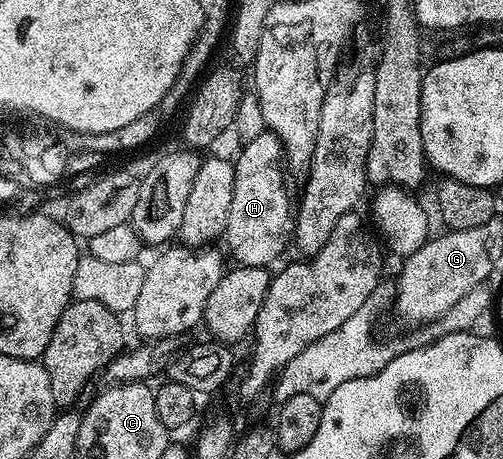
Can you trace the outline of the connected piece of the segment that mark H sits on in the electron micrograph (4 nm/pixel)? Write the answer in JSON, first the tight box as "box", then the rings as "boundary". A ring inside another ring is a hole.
{"box":[224,131,292,267],"boundary":[[[263,131],[262,133],[256,135],[251,141],[245,142],[241,146],[243,149],[239,151],[238,157],[234,161],[234,186],[232,187],[232,201],[231,206],[228,207],[228,219],[226,220],[226,231],[224,234],[224,242],[226,241],[225,252],[235,257],[235,262],[238,265],[247,265],[248,267],[268,267],[269,264],[277,257],[278,252],[282,249],[282,232],[287,232],[288,222],[292,217],[292,201],[286,198],[286,181],[282,178],[282,173],[284,174],[283,166],[280,164],[280,158],[283,156],[282,145],[274,137],[273,133],[269,131]]]}

